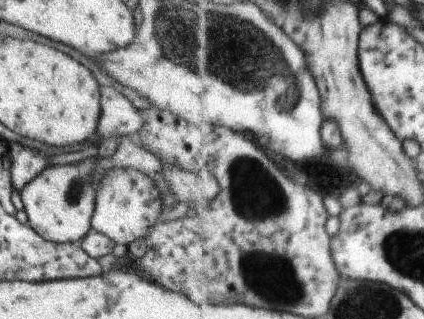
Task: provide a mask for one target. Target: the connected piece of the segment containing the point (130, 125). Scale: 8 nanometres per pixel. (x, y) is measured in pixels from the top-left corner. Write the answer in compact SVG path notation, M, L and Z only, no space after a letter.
M100 86L101 112L97 134L104 139L125 137L136 138L144 125L144 118L132 102L112 87Z

